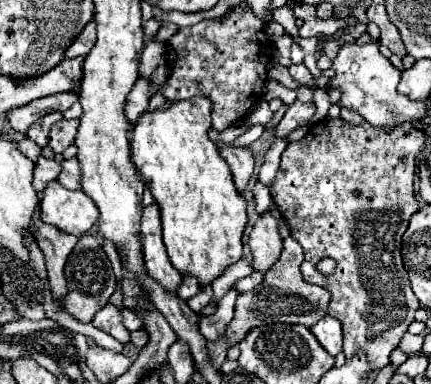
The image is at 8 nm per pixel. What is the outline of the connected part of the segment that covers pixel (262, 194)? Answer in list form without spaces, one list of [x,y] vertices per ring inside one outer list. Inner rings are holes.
[[[256,184],[254,188],[252,188],[252,192],[254,192],[254,198],[256,198],[256,212],[258,214],[262,214],[262,212],[266,212],[270,206],[272,206],[272,196],[270,196],[270,190],[264,186],[264,184]]]

